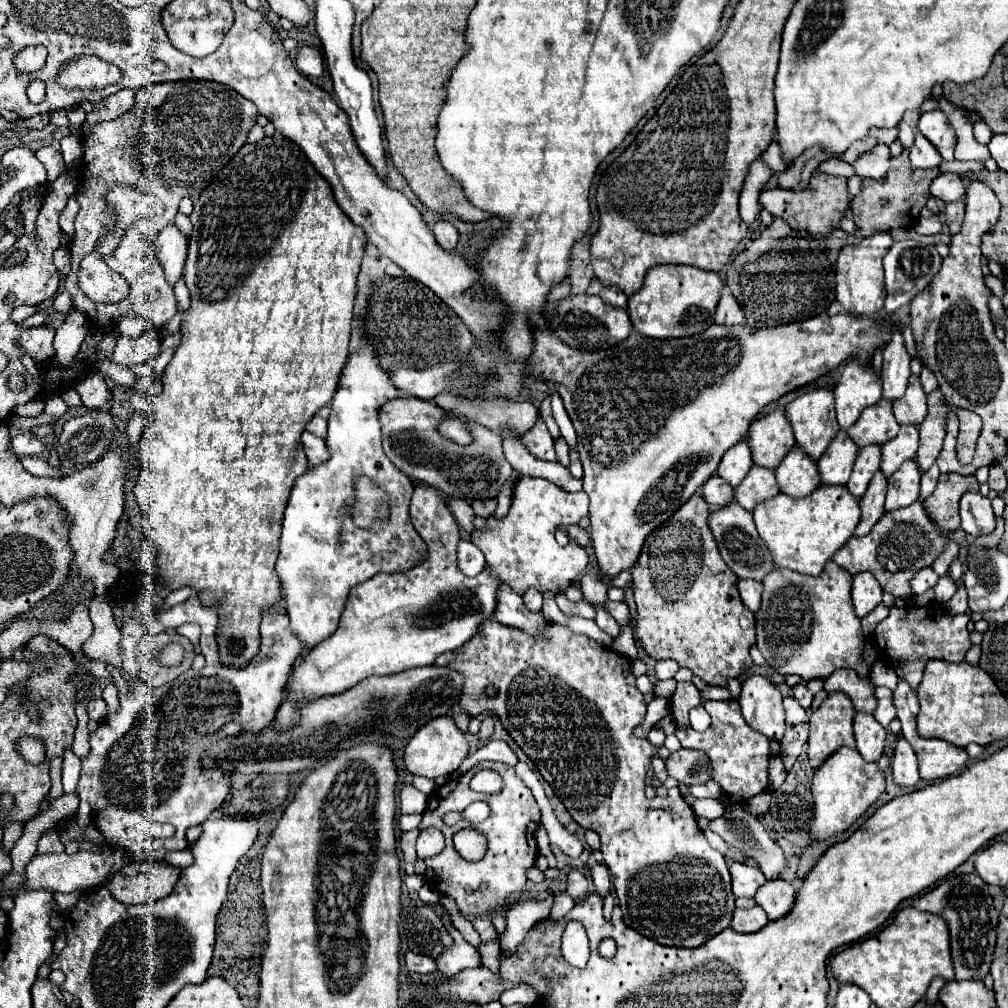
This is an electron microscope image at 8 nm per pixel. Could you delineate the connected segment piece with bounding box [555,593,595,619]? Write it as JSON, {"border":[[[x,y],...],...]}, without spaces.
{"border":[[[559,593],[555,597],[555,603],[559,605],[559,609],[565,613],[565,615],[579,615],[579,617],[585,617],[585,619],[593,619],[595,617],[595,609],[585,603],[585,601],[577,601],[577,603],[571,603],[565,593]]]}

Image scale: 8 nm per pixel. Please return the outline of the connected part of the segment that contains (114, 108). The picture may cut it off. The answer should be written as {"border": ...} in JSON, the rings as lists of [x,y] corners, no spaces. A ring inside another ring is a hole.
{"border":[[[121,89],[119,93],[105,97],[105,101],[101,101],[99,105],[95,105],[95,111],[91,111],[83,123],[83,135],[89,137],[89,127],[101,121],[109,121],[109,119],[117,119],[121,115],[125,115],[131,107],[133,107],[133,97],[135,91],[133,89]]]}

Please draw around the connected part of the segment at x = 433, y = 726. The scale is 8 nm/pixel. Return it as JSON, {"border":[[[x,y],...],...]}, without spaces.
{"border":[[[437,717],[437,721],[429,721],[429,725],[423,725],[407,743],[405,747],[405,765],[407,771],[413,775],[423,775],[429,779],[437,779],[447,773],[455,773],[461,765],[461,761],[467,757],[469,743],[465,735],[457,729],[455,721],[451,717]]]}

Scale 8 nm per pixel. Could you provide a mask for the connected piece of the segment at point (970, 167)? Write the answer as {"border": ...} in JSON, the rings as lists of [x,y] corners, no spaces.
{"border":[[[943,160],[939,168],[940,173],[951,172],[965,175],[968,172],[977,172],[984,169],[984,165],[975,161]]]}

